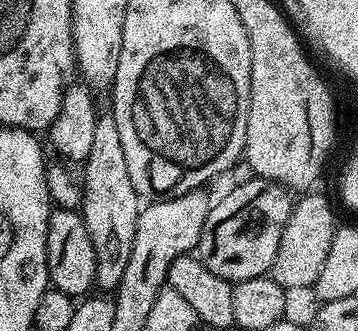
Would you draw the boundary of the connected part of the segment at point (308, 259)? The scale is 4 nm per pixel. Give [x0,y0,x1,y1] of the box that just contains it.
[271,191,338,290]

